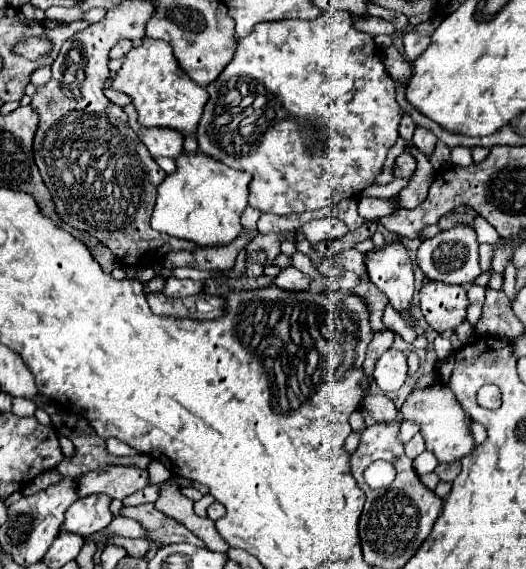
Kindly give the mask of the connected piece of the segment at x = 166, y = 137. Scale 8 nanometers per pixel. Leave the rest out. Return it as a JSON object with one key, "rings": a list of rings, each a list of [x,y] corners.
{"rings":[[[126,105],[124,111],[128,113],[128,123],[140,137],[140,141],[148,147],[150,155],[156,157],[176,157],[182,151],[184,135],[180,131],[172,131],[170,127],[140,127],[136,119],[136,109]]]}

